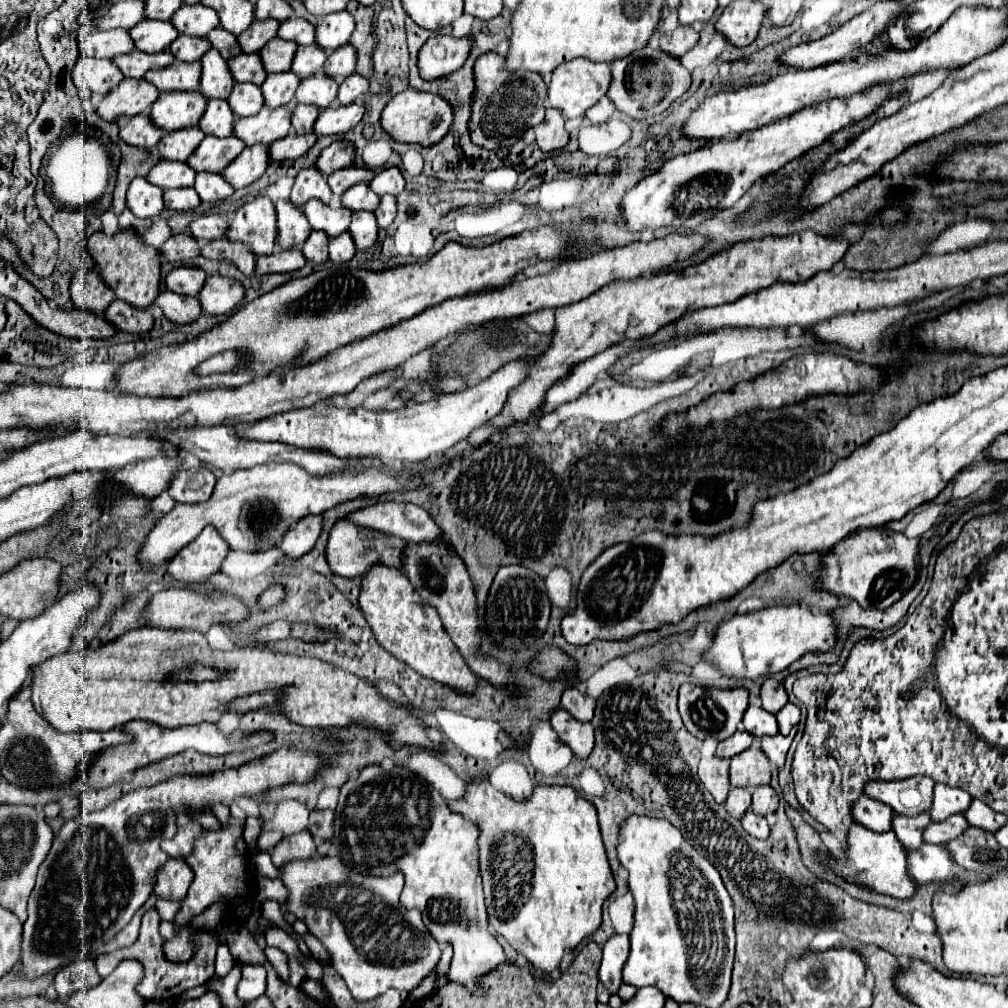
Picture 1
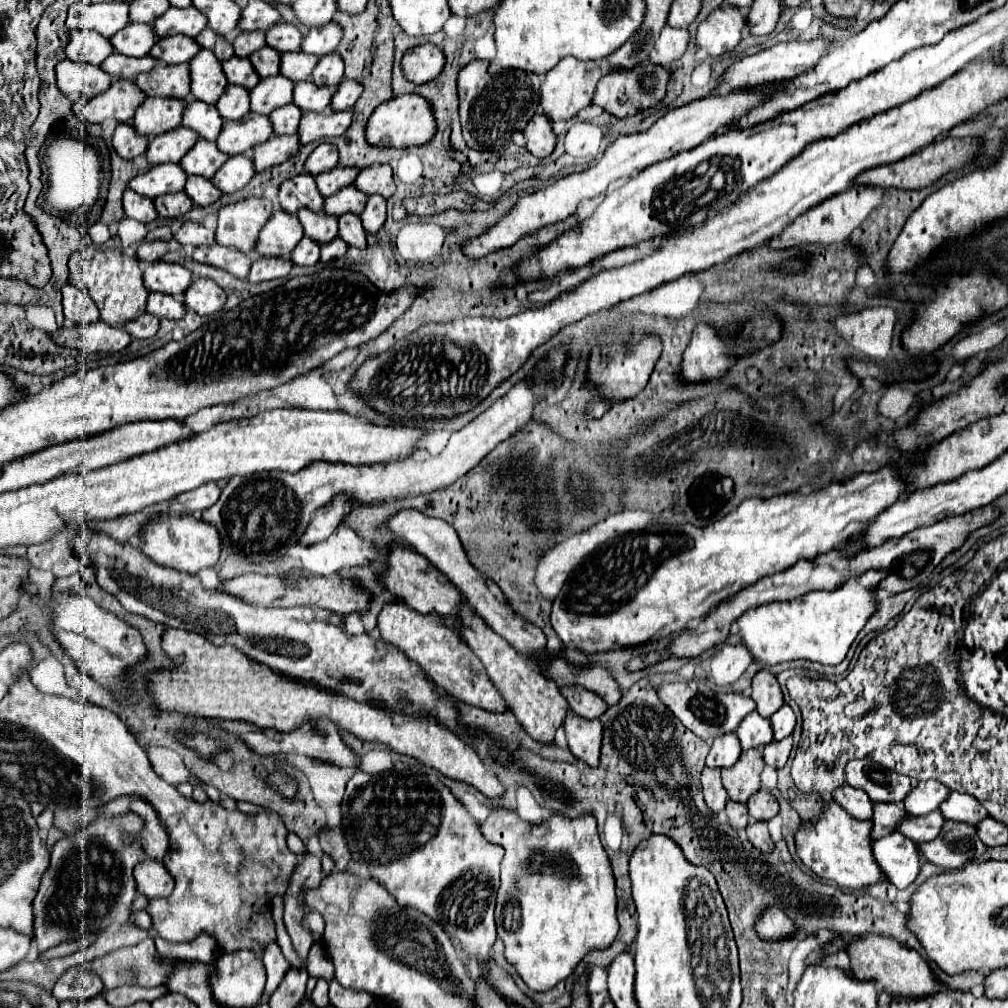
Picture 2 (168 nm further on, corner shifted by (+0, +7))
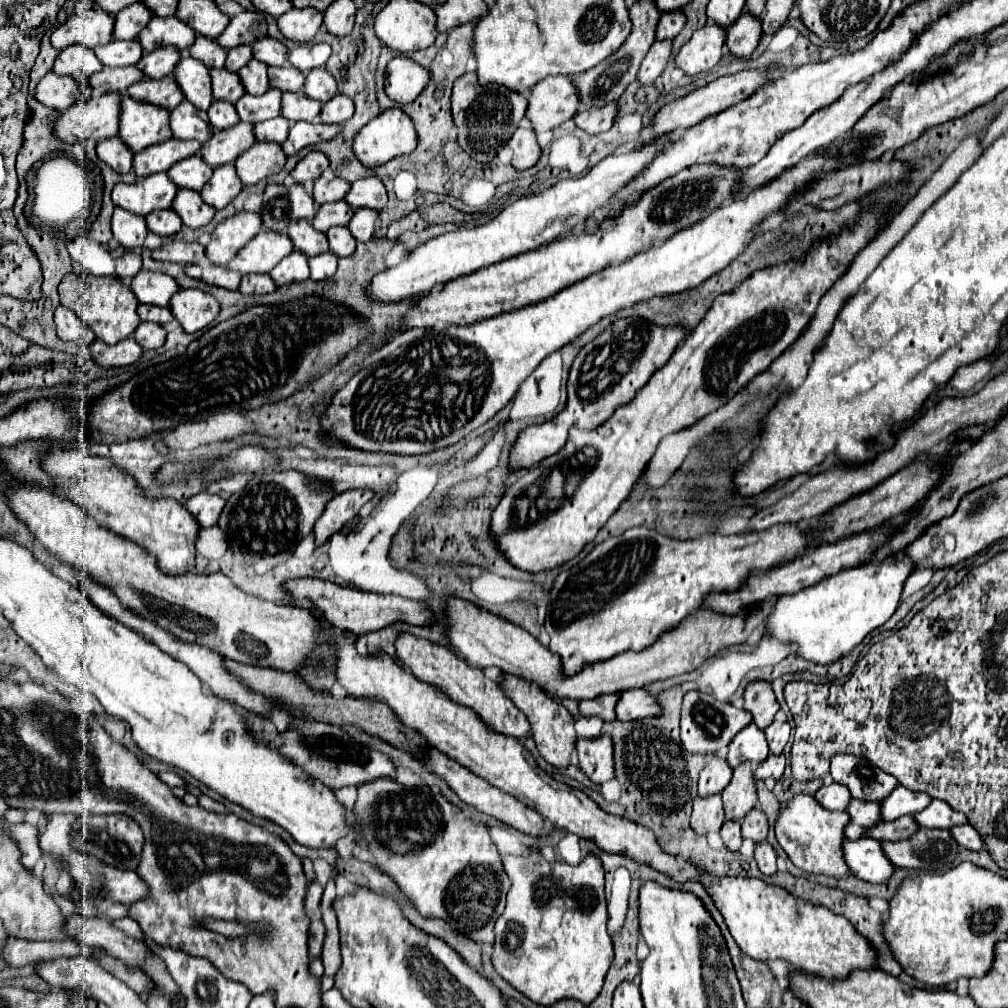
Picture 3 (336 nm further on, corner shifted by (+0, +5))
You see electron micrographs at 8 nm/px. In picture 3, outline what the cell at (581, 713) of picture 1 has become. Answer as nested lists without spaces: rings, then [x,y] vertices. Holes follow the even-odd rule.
[[[615,693],[579,701],[579,715],[583,715],[583,717],[601,717],[603,721],[613,721],[615,719],[615,701],[617,701]]]

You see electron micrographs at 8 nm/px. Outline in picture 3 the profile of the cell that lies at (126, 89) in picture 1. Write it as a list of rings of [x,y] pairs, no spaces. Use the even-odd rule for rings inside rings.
[[[103,93],[99,97],[91,97],[85,103],[71,105],[55,123],[55,135],[65,143],[75,143],[77,137],[81,139],[107,139],[117,135],[119,131],[119,117],[121,117],[121,93]]]

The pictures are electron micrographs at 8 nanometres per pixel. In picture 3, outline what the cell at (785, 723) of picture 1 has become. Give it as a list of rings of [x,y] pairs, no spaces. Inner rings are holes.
[[[773,721],[769,727],[765,727],[765,735],[767,735],[767,743],[769,743],[769,751],[773,755],[779,755],[785,747],[785,743],[789,741],[789,723],[779,723],[779,721]]]

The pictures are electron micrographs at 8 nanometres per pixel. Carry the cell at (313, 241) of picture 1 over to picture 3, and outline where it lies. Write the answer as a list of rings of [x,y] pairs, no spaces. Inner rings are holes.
[[[293,251],[281,263],[275,265],[271,277],[275,279],[277,287],[289,285],[291,281],[305,281],[309,279],[309,263],[305,255],[301,255],[301,251]]]

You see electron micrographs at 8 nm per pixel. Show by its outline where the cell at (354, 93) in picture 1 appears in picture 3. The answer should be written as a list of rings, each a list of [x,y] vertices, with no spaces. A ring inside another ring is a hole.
[[[337,93],[333,99],[329,99],[329,103],[323,103],[319,119],[323,123],[345,123],[353,115],[353,109],[355,109],[353,99]]]

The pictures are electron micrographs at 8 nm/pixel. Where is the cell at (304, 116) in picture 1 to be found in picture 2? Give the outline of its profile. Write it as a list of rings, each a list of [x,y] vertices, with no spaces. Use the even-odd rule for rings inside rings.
[[[289,103],[283,109],[275,109],[269,115],[269,121],[273,125],[273,133],[275,135],[289,135],[289,133],[297,133],[299,127],[299,119],[301,119],[301,109],[297,109],[297,105]]]

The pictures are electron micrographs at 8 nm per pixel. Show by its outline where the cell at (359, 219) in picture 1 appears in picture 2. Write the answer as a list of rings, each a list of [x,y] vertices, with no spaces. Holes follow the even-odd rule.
[[[345,213],[339,217],[339,237],[349,245],[349,247],[357,247],[357,249],[365,249],[367,247],[367,233],[361,225],[359,215],[353,213]]]

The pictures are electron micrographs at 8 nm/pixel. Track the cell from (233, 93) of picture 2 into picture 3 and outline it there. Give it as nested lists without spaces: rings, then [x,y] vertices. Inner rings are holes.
[[[215,99],[209,107],[209,123],[221,131],[221,129],[227,129],[227,127],[233,127],[235,123],[239,123],[239,115],[237,115],[237,109],[233,103],[225,101],[225,99]]]

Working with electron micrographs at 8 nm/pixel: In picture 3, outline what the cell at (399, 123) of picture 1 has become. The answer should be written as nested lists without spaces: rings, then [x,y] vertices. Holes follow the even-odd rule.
[[[391,107],[391,109],[385,109],[383,113],[379,113],[375,119],[371,119],[357,133],[357,139],[353,143],[353,151],[355,151],[357,159],[363,165],[367,165],[367,167],[375,167],[375,165],[387,163],[389,159],[393,159],[397,155],[407,155],[415,147],[417,147],[417,131],[415,131],[415,125],[411,121],[411,117],[401,107]]]

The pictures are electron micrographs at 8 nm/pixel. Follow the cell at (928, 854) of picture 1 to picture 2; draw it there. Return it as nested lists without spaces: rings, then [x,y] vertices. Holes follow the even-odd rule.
[[[889,833],[889,837],[875,839],[873,841],[873,857],[875,857],[877,865],[881,867],[881,873],[885,873],[885,879],[889,883],[893,883],[897,889],[909,887],[915,881],[919,867],[921,867],[921,855],[919,855],[917,843],[903,837],[901,833]]]

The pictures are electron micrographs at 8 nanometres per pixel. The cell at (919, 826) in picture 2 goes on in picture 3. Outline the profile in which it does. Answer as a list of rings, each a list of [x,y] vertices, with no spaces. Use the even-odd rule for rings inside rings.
[[[905,815],[901,819],[895,821],[881,821],[877,823],[877,827],[873,827],[873,831],[869,831],[867,837],[873,839],[881,839],[881,841],[903,841],[913,837],[919,831],[919,825],[915,821],[913,815]]]

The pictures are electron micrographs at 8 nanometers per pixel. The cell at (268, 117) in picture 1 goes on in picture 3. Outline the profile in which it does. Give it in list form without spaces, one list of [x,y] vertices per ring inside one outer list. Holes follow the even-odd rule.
[[[237,123],[229,129],[215,131],[213,137],[203,145],[203,159],[211,167],[219,167],[225,163],[233,163],[243,151],[255,145],[255,131],[253,123]]]

